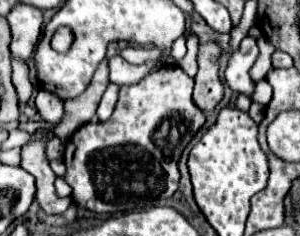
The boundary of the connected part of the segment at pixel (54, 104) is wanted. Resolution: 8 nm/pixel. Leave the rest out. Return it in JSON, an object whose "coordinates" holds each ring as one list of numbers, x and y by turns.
{"coordinates":[[42,90,38,94,38,110,46,120,58,120,64,114,64,100,48,90]]}

